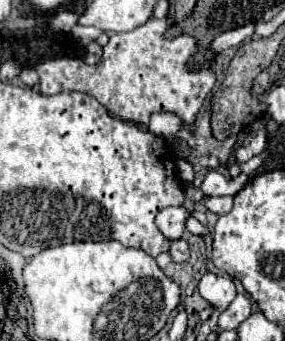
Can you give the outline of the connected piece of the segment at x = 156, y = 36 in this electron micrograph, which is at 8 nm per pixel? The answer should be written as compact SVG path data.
M151 18L143 26L133 32L113 34L103 48L103 58L95 66L87 66L77 58L53 58L41 62L35 70L39 74L41 94L57 94L63 90L77 90L89 96L95 96L99 104L103 104L111 114L121 120L129 120L135 124L147 124L153 112L175 112L183 118L185 124L191 124L207 98L207 94L215 86L215 70L205 68L199 74L191 74L185 70L187 58L196 51L196 40L188 35L179 36L175 40L167 40L163 34L167 32L167 18Z

